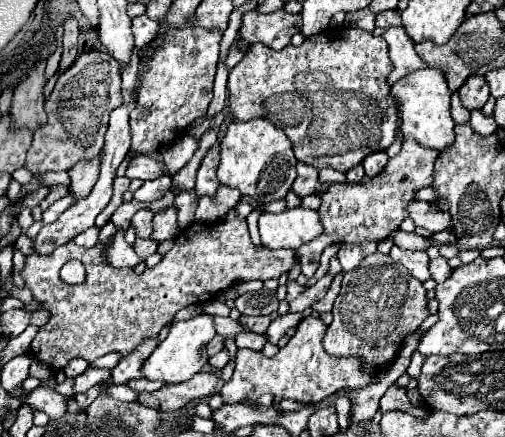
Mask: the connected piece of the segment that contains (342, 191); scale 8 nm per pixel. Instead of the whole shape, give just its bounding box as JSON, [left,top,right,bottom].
[299,139,439,277]

